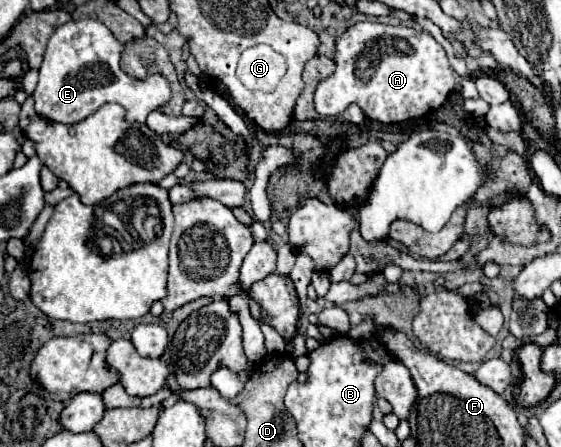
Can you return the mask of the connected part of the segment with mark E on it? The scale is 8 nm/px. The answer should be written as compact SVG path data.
M75 20L59 26L47 44L45 60L39 68L39 82L33 92L35 110L49 120L61 124L77 124L97 112L105 102L119 104L131 122L143 124L147 114L169 100L171 90L161 74L145 80L131 78L119 66L123 44L99 20Z

